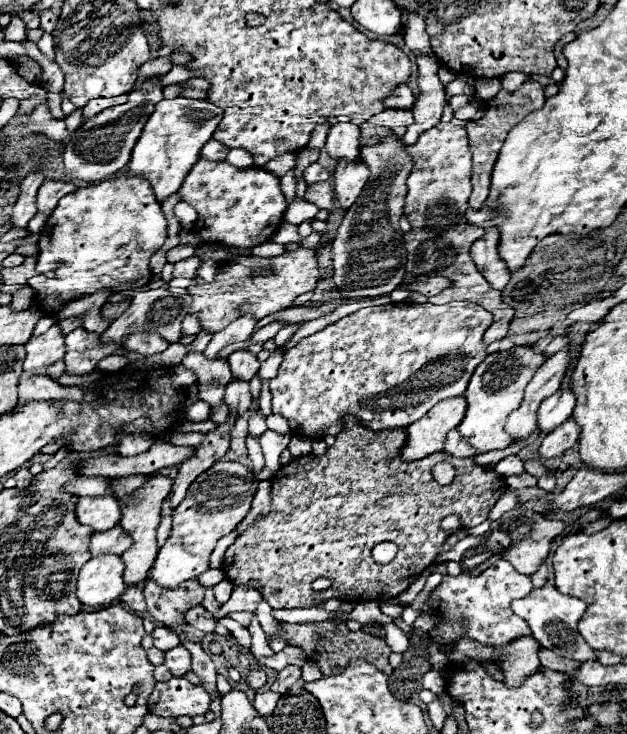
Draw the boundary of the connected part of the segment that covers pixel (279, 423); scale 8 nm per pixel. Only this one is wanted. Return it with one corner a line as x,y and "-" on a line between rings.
277,414
267,416
267,428
273,430
273,432
281,432
281,434
289,432
289,424
287,424
287,420
285,420
283,416
277,416

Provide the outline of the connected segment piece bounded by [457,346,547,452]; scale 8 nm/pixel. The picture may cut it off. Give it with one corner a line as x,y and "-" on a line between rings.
517,346
507,352
495,352
485,356
485,360
477,366
477,372
473,372
473,380
469,380
469,388
465,390
467,412
461,424
457,426
461,438
467,440
477,452
489,452
509,446
511,438
509,434
503,432
505,418
509,416
509,412
519,408
525,386
529,384
529,380
545,360
547,358
535,352
531,346

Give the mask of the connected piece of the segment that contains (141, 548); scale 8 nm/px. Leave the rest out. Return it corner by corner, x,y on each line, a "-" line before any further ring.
159,472
155,474
149,474
149,484
145,484
145,488
141,488
141,492
137,492
137,500
133,500
133,504
129,504
129,500
125,500
125,504
121,504
121,512
123,512
123,520
121,520
121,526
125,532
131,534
133,538
133,546
121,556
123,562
125,562
125,584
139,584
147,578
147,572
149,572
149,566
153,564
157,552
159,552
159,546
157,546
157,526
159,526
159,520
161,520
161,506
163,506
163,500
167,498
169,490
171,490
171,484
173,480
169,476
163,476

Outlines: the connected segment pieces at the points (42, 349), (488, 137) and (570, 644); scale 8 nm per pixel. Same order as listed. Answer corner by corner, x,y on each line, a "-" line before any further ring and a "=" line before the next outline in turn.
51,326
45,334
31,338
29,344
25,344
25,348
27,348
27,358
23,370
27,374
45,374
51,364
63,360
65,354
63,334
59,326
=
527,80
521,90
515,92
507,92
507,90
499,90
499,94
491,100
485,102
487,110
483,114
483,118
467,124
467,136
469,136
469,146
473,152
473,194
487,194
489,186
491,186
491,172
493,166
497,162
499,150
507,138
507,134
511,132
513,126
517,126
527,114
531,114
533,110
541,108
545,102
545,94
543,94
543,86
535,80
=
549,580
545,582
545,586
533,588
529,592
529,596
525,596
521,600
513,600
511,608
513,608
513,612
517,616
521,616
523,620
527,620
527,624
531,626
533,636
537,638
537,642
543,648
549,648
555,654
559,654
563,658
577,660
577,662
585,662
585,660
593,660
595,658
593,648
589,648
589,644
585,644
585,640
577,632
577,622
583,616
583,612
585,612
587,606
579,598
561,594

